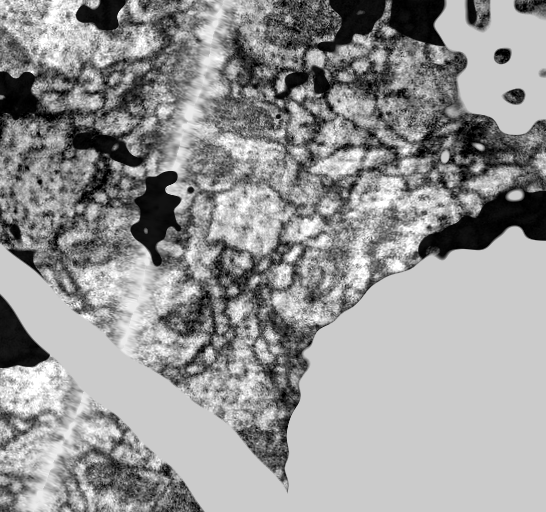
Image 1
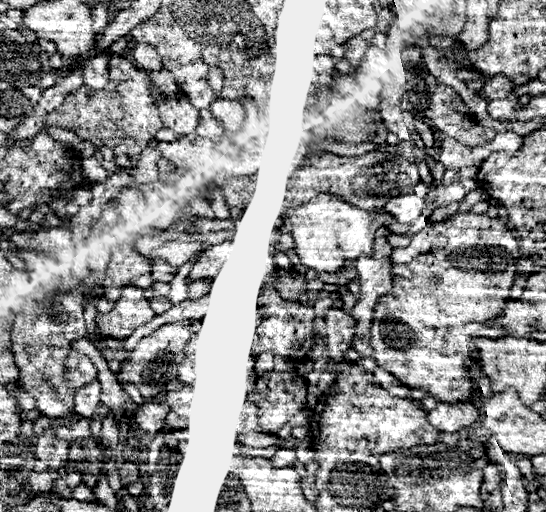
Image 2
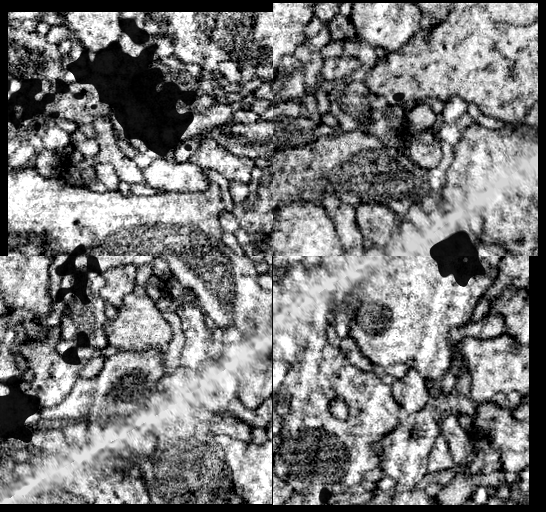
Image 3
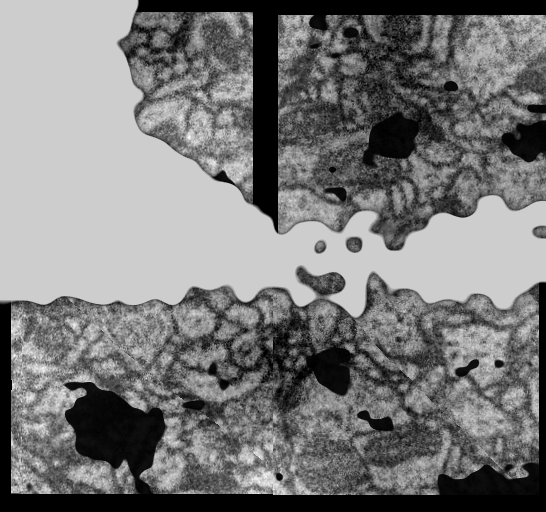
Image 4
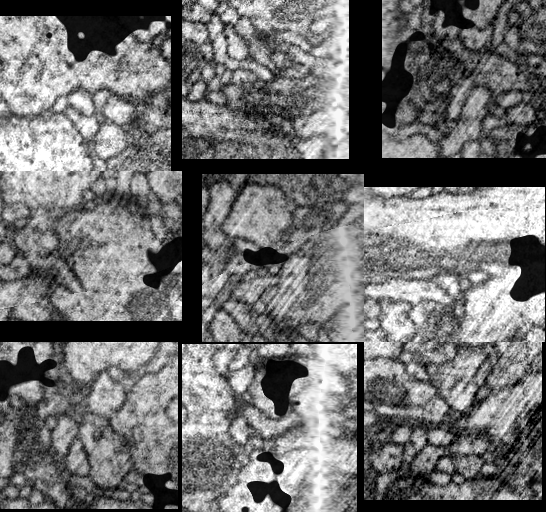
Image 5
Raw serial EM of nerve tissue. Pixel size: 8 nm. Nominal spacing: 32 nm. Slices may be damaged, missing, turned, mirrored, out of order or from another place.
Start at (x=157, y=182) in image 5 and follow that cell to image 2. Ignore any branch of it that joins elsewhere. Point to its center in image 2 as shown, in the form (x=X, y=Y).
(x=407, y=208)

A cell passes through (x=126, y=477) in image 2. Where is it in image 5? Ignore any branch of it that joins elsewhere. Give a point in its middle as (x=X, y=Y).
(x=386, y=459)

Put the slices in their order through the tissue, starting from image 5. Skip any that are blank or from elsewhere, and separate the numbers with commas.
5, 3, 1, 4, 2

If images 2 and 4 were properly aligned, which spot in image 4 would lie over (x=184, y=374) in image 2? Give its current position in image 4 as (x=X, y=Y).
(x=188, y=144)

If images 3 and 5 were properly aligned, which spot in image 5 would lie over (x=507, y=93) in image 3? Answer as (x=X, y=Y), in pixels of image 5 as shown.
(x=28, y=85)

